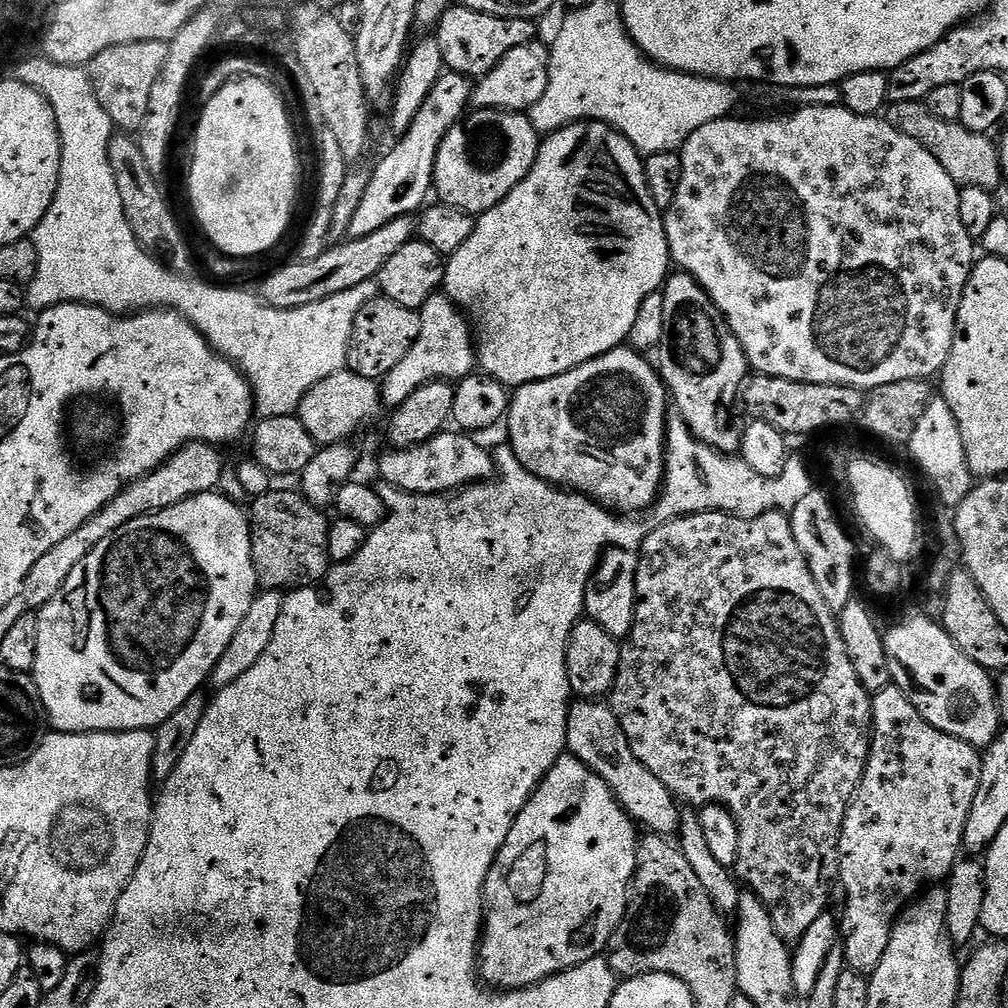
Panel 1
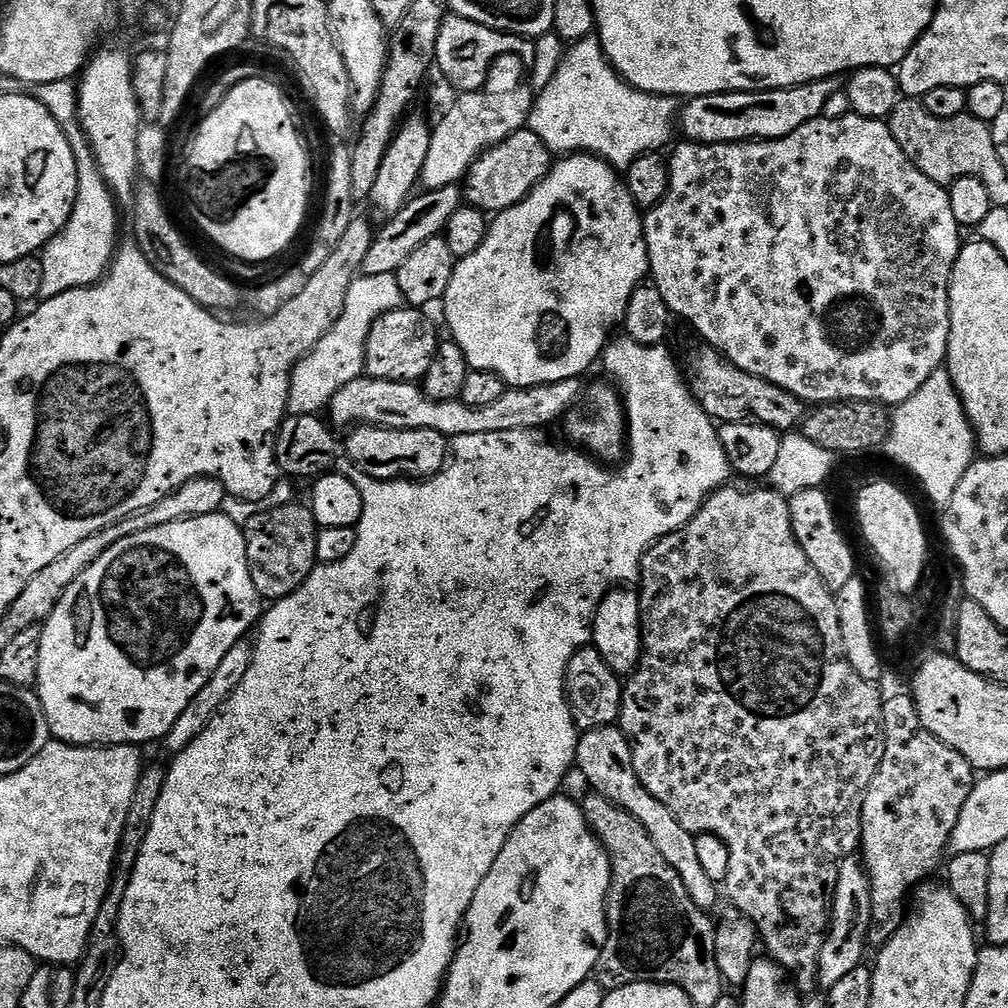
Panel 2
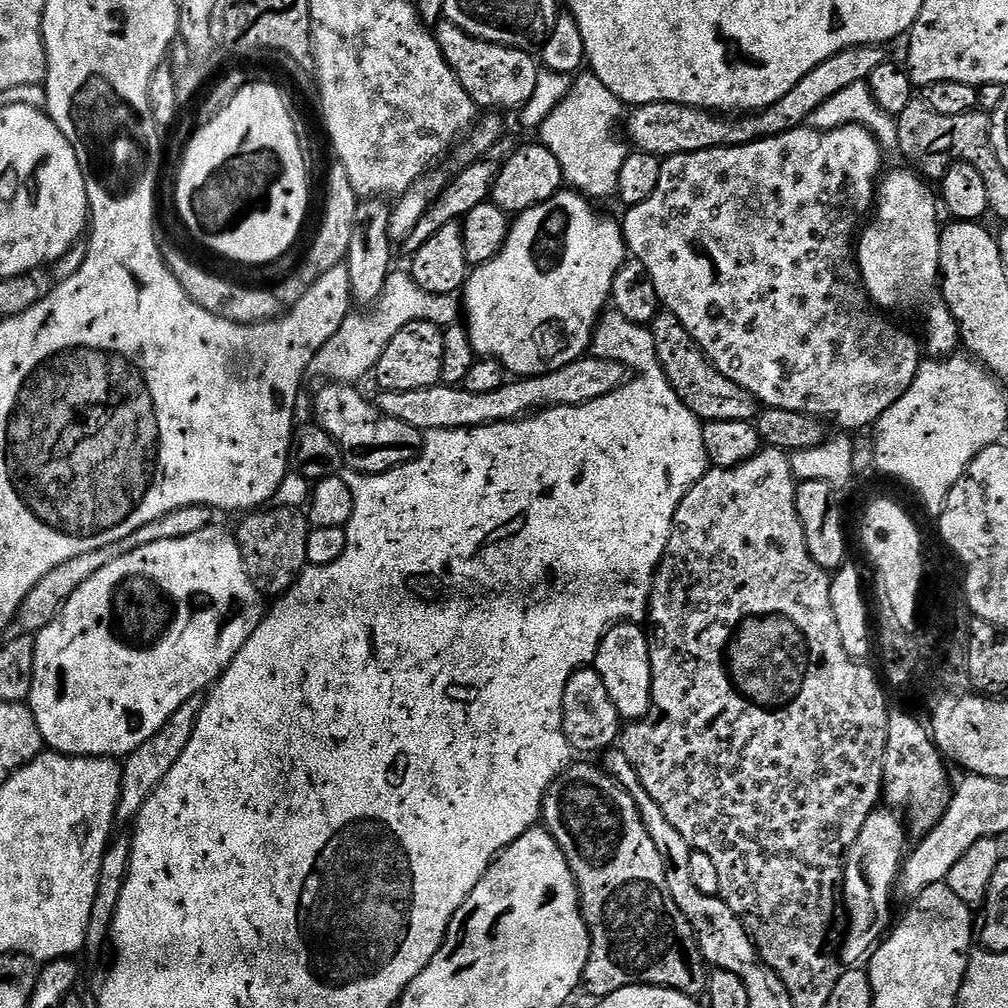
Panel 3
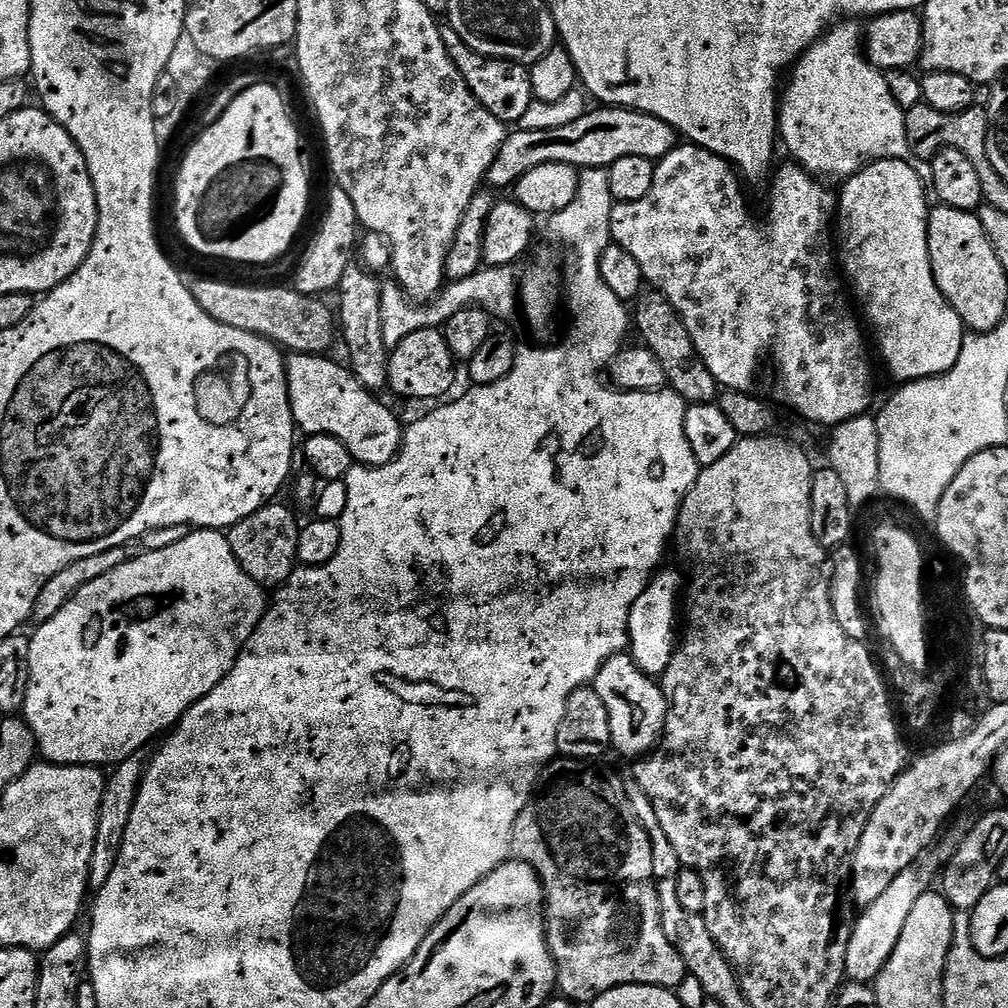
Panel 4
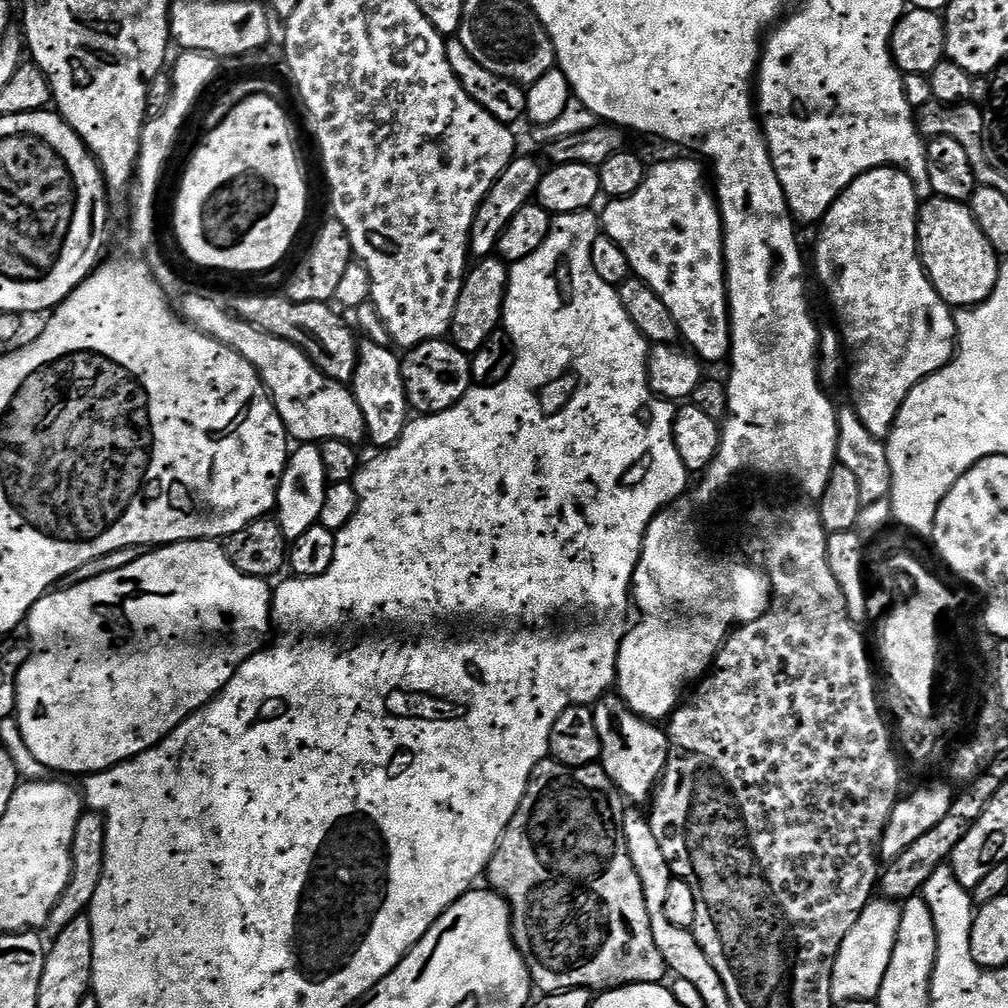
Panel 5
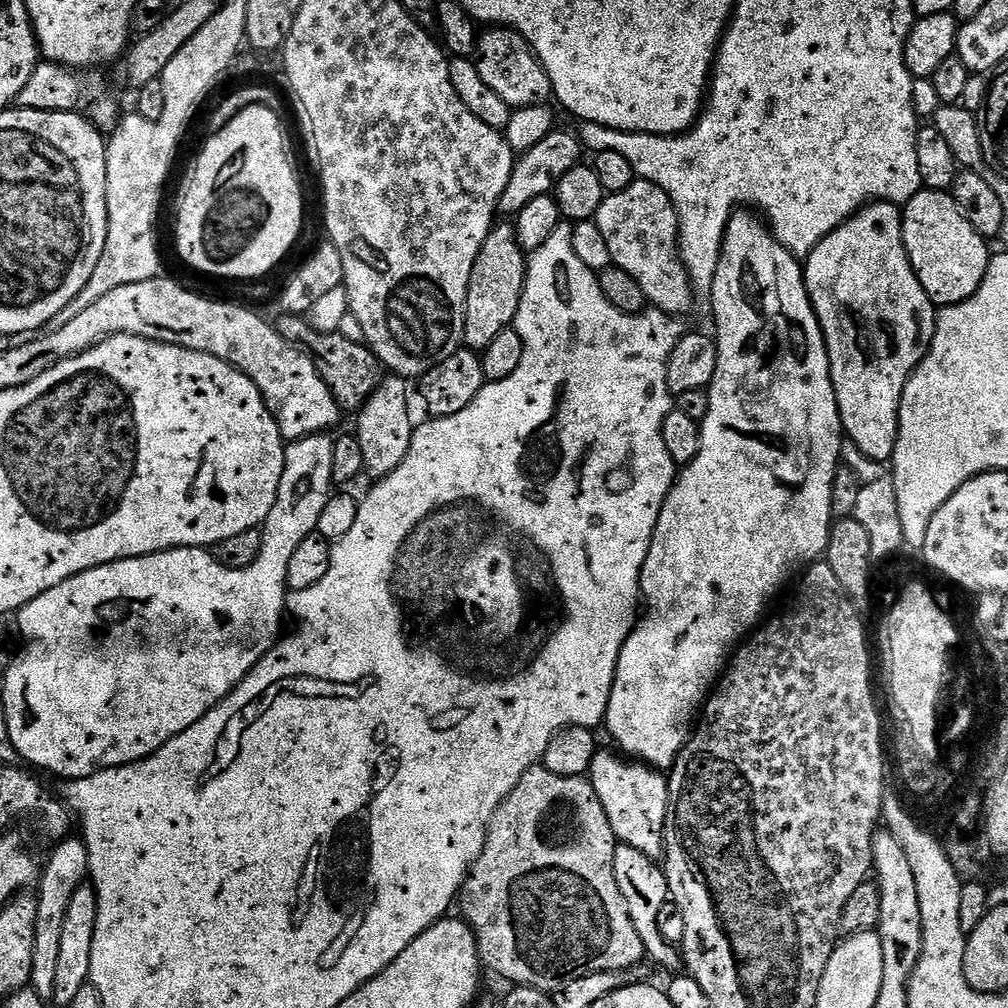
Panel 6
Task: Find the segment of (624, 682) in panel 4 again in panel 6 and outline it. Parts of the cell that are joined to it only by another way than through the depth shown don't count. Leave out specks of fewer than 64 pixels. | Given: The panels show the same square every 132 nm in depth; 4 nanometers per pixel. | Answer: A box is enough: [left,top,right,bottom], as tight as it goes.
[590,750,668,861]

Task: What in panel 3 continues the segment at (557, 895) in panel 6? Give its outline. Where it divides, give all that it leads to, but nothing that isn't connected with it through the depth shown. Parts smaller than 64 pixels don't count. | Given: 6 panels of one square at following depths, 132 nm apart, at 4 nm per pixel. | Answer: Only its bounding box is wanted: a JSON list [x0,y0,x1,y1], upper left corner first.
[542,762,710,998]

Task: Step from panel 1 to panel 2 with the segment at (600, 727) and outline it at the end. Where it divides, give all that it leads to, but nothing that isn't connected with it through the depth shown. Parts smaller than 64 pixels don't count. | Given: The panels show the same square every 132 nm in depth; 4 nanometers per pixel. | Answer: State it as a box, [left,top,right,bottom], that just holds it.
[575,726,718,910]

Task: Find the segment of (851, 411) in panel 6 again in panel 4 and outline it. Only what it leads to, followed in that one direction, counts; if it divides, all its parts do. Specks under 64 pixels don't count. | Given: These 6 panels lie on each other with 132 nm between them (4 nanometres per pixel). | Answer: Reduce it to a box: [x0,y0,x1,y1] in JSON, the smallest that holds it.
[838,160,966,382]

